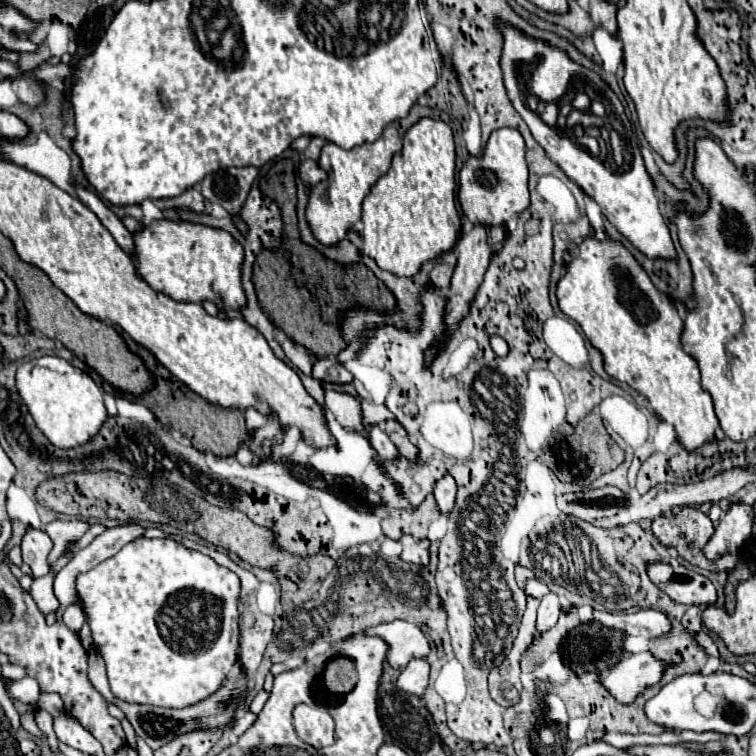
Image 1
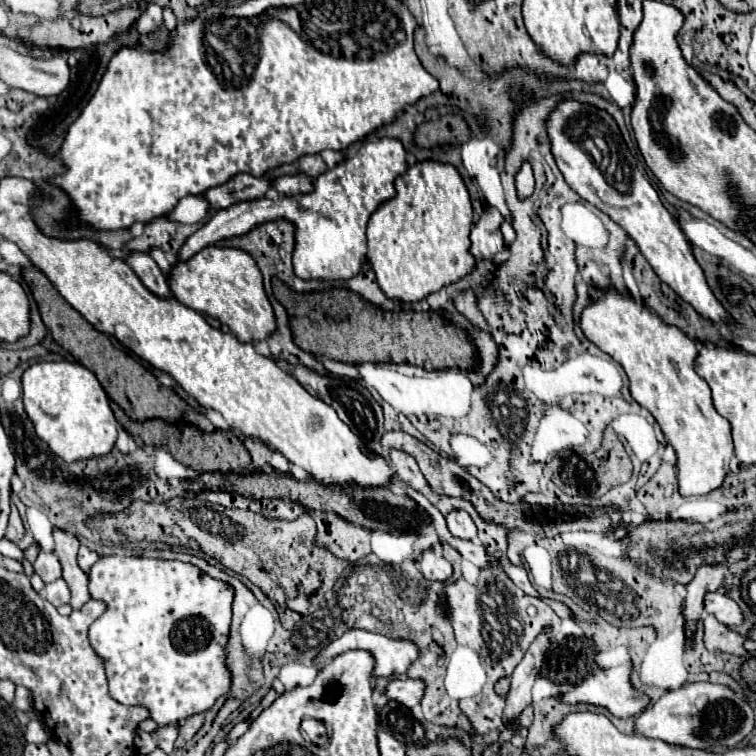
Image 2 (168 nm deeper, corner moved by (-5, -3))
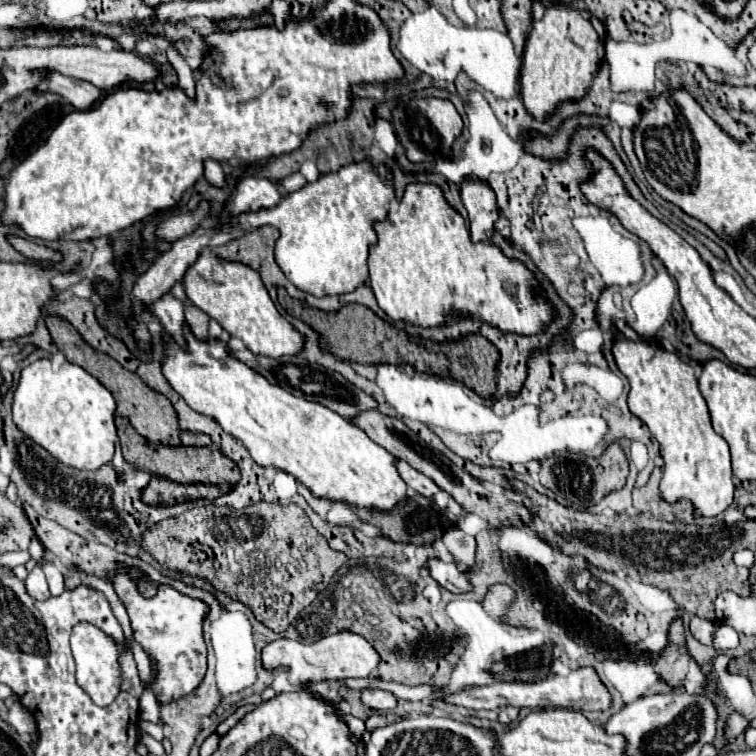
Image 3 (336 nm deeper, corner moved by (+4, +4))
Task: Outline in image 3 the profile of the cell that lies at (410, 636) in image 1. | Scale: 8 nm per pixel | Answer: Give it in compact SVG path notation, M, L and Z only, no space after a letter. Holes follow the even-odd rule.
M336 633L330 637L322 637L320 641L310 645L302 645L292 639L278 639L262 649L262 667L266 671L276 671L284 667L292 685L308 685L314 681L370 677L378 667L378 653L374 653L372 645L356 633Z

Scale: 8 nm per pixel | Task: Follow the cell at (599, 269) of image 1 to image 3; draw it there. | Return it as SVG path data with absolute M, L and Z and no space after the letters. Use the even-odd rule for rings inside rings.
M616 337L614 359L630 383L628 407L650 429L660 443L664 459L660 497L666 503L690 501L694 517L716 517L734 503L736 481L730 469L726 441L714 433L708 407L698 391L698 381L690 363L644 339L632 341Z

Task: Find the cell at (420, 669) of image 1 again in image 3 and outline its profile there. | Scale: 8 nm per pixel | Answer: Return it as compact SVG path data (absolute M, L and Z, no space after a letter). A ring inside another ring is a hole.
M364 689L362 691L362 703L368 705L374 711L390 711L396 707L396 697L392 693L386 691L378 691L378 689Z

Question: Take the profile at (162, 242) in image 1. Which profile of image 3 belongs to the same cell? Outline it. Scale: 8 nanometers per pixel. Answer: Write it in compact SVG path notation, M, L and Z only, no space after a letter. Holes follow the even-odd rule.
M202 255L184 277L184 289L192 305L216 319L230 337L238 337L252 353L264 357L300 355L306 339L294 329L276 309L262 279L254 269L246 269L242 263L224 261L212 255Z

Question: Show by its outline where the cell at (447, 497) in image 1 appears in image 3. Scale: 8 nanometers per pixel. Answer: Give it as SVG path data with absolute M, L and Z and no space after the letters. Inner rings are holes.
M460 527L458 529L450 529L450 533L446 533L446 537L442 537L448 553L452 555L454 563L458 565L458 569L462 573L468 573L474 567L474 557L476 557L476 541L474 537L466 535Z

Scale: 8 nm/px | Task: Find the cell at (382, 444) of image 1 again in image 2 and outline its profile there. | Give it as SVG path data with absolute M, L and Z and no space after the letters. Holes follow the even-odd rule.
M389 450L389 460L395 468L395 474L405 482L409 484L411 488L423 492L423 488L427 488L427 480L423 478L417 462L413 460L413 456L409 456L407 452L403 450Z

